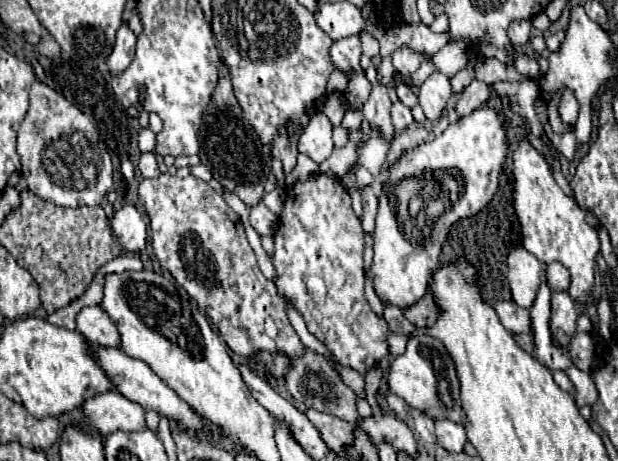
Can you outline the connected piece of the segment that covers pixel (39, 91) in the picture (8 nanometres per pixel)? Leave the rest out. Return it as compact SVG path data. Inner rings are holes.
M35 81L29 91L29 113L17 135L21 175L31 193L61 207L99 205L113 187L113 167L97 127L51 87Z

